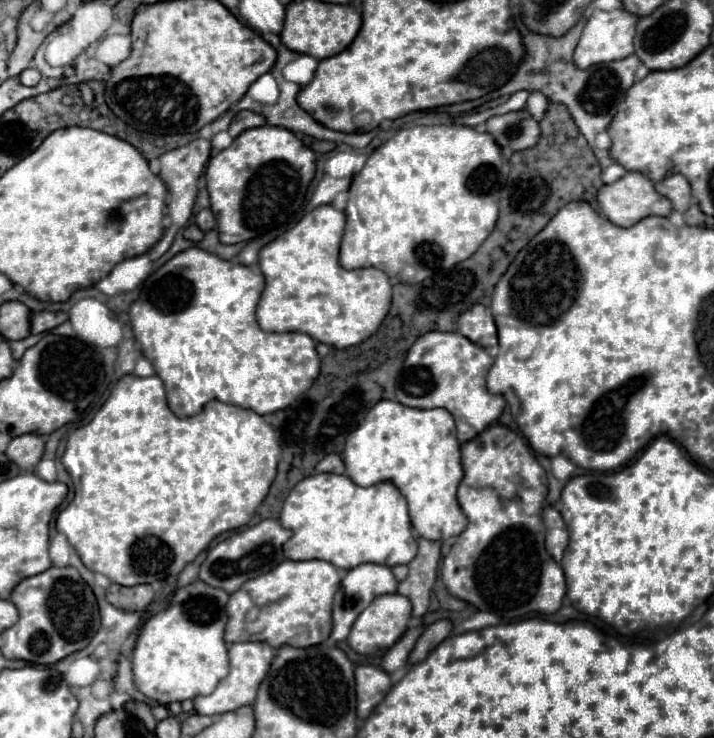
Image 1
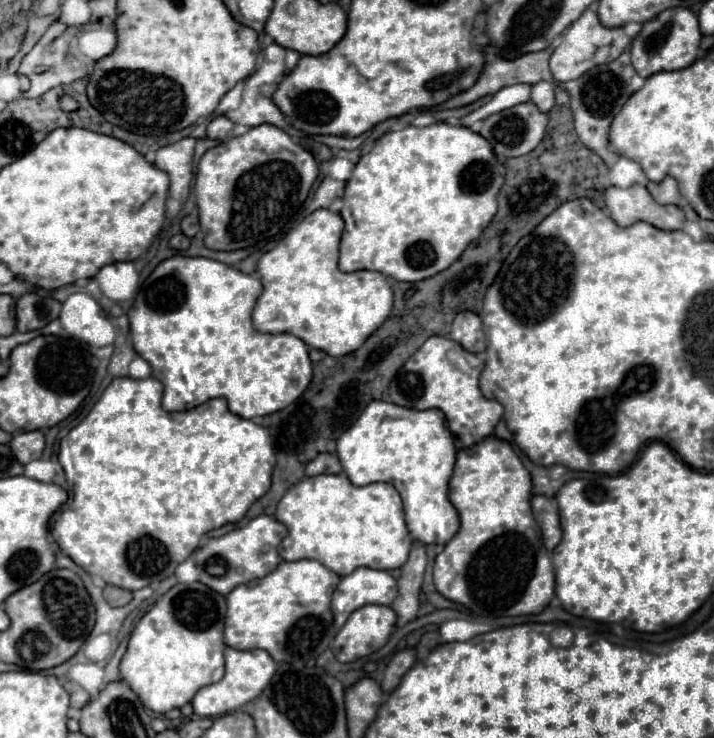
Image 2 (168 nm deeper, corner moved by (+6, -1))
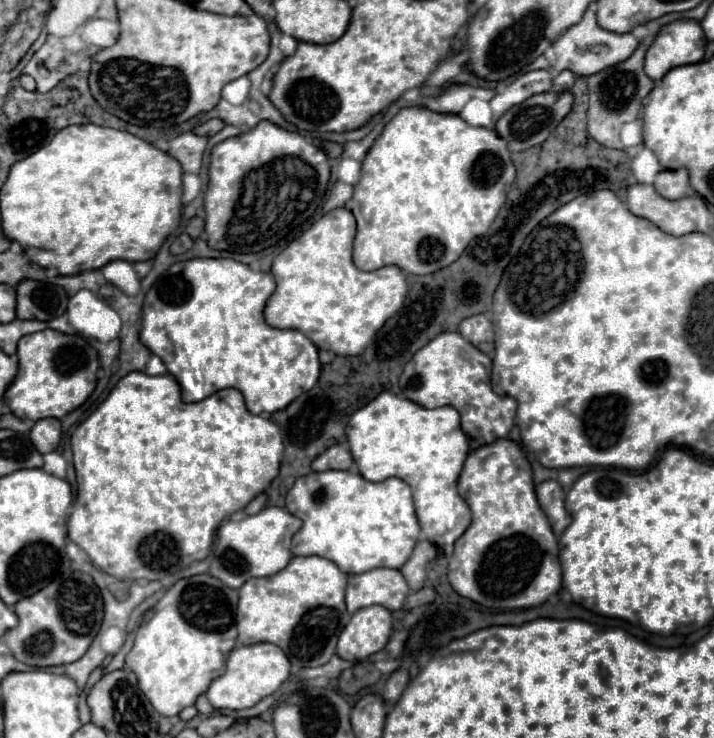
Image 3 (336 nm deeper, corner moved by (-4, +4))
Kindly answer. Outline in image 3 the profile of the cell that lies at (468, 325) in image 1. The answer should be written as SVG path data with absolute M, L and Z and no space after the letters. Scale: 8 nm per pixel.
M473 315L461 321L459 325L459 333L471 341L477 349L481 349L483 353L491 353L493 351L493 323L487 315Z

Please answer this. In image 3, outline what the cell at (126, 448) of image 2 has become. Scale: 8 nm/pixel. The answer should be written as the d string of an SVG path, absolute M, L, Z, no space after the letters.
M133 371L115 385L109 397L75 429L75 433L71 435L71 449L73 449L73 465L77 471L77 497L67 523L69 539L77 543L89 555L93 565L99 567L101 571L117 579L147 579L147 581L163 579L165 575L179 573L181 569L189 567L193 561L205 559L211 551L215 529L221 525L221 521L233 515L235 511L241 511L247 503L251 503L257 495L261 495L269 487L269 483L279 473L279 463L283 457L283 441L281 441L279 427L269 419L251 415L243 403L243 395L237 389L217 391L199 403L183 403L179 401L179 385L171 375L151 377L143 371Z

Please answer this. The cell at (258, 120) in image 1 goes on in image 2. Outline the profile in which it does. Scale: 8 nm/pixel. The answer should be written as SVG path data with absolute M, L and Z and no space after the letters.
M217 116L207 126L207 138L211 138L211 140L225 140L225 136L227 136L227 132L231 128L233 128L233 122L229 122L229 118Z

